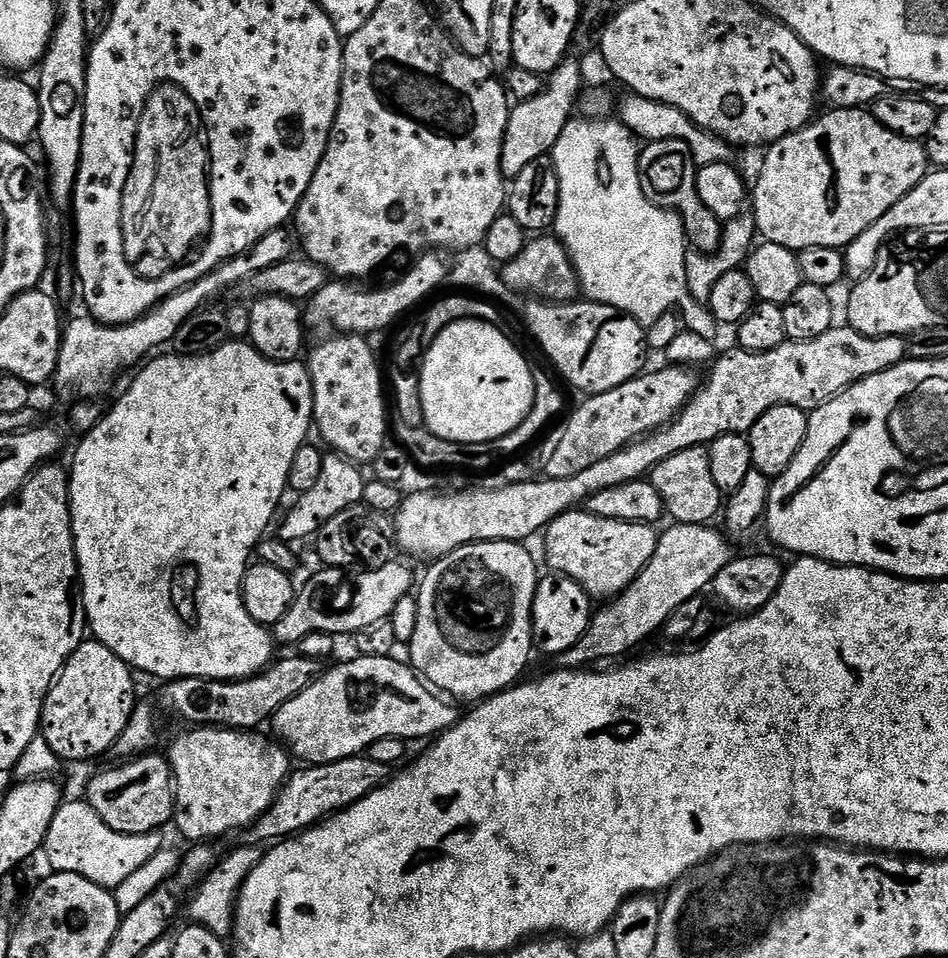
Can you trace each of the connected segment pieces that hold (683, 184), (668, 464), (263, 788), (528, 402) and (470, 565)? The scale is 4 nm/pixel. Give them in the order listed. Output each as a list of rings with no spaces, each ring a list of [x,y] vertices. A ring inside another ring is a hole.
[[[654,140],[645,143],[640,148],[640,167],[664,168],[656,172],[652,180],[664,193],[658,196],[659,203],[669,210],[678,210],[680,220],[684,223],[684,234],[688,238],[691,247],[698,248],[702,252],[715,252],[720,246],[720,239],[724,233],[724,224],[698,198],[698,186],[696,185],[696,174],[698,165],[692,158],[690,146],[681,140]]]
[[[707,447],[678,450],[678,454],[658,462],[650,473],[654,490],[662,494],[665,513],[678,524],[707,524],[722,512],[722,493],[718,482],[714,482],[714,473],[710,471],[710,458]]]
[[[192,726],[184,732],[166,751],[166,759],[168,765],[172,768],[172,779],[174,781],[174,791],[176,793],[176,811],[174,813],[174,825],[185,836],[186,839],[192,840],[188,842],[216,842],[219,836],[228,836],[231,832],[247,830],[260,820],[265,814],[266,810],[275,802],[276,796],[280,789],[284,787],[289,775],[290,767],[288,768],[288,760],[290,756],[287,751],[275,739],[267,740],[264,736],[259,736],[261,733],[256,730],[237,730],[234,728],[218,728],[215,726]]]
[[[461,318],[438,334],[424,356],[420,375],[420,401],[424,411],[423,427],[440,440],[459,444],[485,444],[514,431],[530,414],[536,401],[534,368],[516,349],[516,344],[500,328],[484,318]]]
[[[479,540],[476,544],[467,544],[450,554],[439,557],[433,563],[436,565],[425,574],[424,581],[421,584],[419,581],[418,592],[420,588],[420,594],[418,593],[415,597],[418,606],[417,626],[410,643],[410,649],[412,649],[412,660],[410,659],[410,664],[433,689],[439,690],[449,697],[457,696],[460,700],[480,702],[489,696],[496,695],[497,692],[503,692],[505,688],[513,687],[523,677],[520,675],[523,674],[524,667],[528,664],[528,659],[534,656],[534,645],[532,642],[532,603],[534,602],[534,594],[536,593],[538,583],[536,564],[532,561],[531,554],[524,548],[527,547],[523,543],[514,540]]]

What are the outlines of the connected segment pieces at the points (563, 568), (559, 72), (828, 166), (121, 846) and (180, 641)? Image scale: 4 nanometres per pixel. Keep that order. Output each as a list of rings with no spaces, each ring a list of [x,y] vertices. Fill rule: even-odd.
[[[573,510],[553,520],[542,539],[553,573],[574,578],[589,596],[607,602],[630,587],[648,565],[656,549],[658,532],[650,524],[598,518],[586,510]]]
[[[565,59],[564,63],[550,73],[546,86],[538,95],[519,101],[509,111],[506,134],[502,142],[502,170],[505,177],[522,174],[522,170],[526,170],[526,166],[530,166],[534,158],[549,155],[558,138],[562,138],[562,130],[566,130],[568,121],[573,119],[582,87],[580,88],[580,64],[572,59]]]
[[[837,108],[822,116],[813,119],[805,128],[786,134],[786,138],[776,141],[765,151],[768,153],[756,180],[756,192],[754,188],[750,196],[757,233],[767,243],[786,246],[797,254],[806,246],[847,248],[862,230],[874,226],[890,206],[910,194],[910,190],[914,190],[914,186],[918,186],[930,171],[927,147],[919,140],[886,130],[871,111]]]
[[[67,799],[55,812],[42,852],[43,855],[46,854],[51,871],[82,874],[96,885],[116,890],[116,887],[130,879],[163,851],[163,836],[161,831],[149,832],[146,835],[121,836],[105,824],[87,799]]]
[[[229,342],[201,356],[167,355],[149,359],[135,373],[137,376],[125,390],[124,397],[113,406],[112,412],[105,411],[101,415],[99,424],[81,439],[84,441],[77,446],[72,456],[68,501],[72,511],[76,562],[80,565],[86,624],[91,635],[118,658],[122,658],[129,668],[137,673],[157,676],[160,682],[182,678],[247,680],[273,663],[274,637],[265,625],[254,622],[246,610],[242,591],[244,576],[260,541],[265,539],[267,532],[264,531],[271,526],[276,516],[280,499],[284,492],[289,491],[288,475],[290,465],[294,463],[294,454],[298,454],[300,447],[309,439],[308,431],[313,431],[312,376],[303,363],[279,364],[267,360],[248,342]]]

